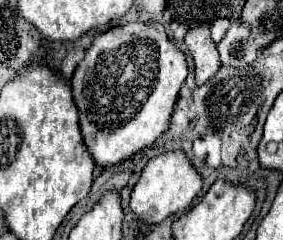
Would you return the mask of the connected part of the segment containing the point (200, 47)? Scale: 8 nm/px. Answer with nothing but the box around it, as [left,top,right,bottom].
[184,25,220,85]

